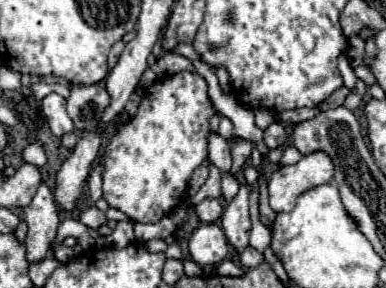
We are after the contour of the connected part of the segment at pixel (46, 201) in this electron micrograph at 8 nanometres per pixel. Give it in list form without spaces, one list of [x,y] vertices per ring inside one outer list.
[[[46,183],[38,187],[32,203],[22,213],[22,219],[28,223],[26,259],[30,263],[40,263],[52,249],[52,243],[56,239],[56,227],[60,223],[54,195]]]

